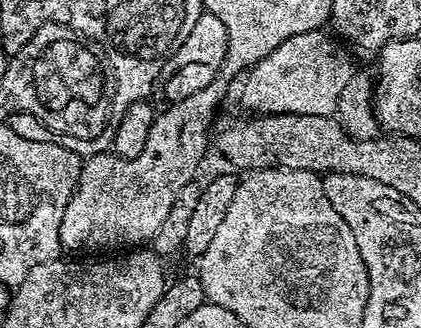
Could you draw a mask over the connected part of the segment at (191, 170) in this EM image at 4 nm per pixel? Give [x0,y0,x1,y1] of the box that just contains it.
[60,79,226,251]

